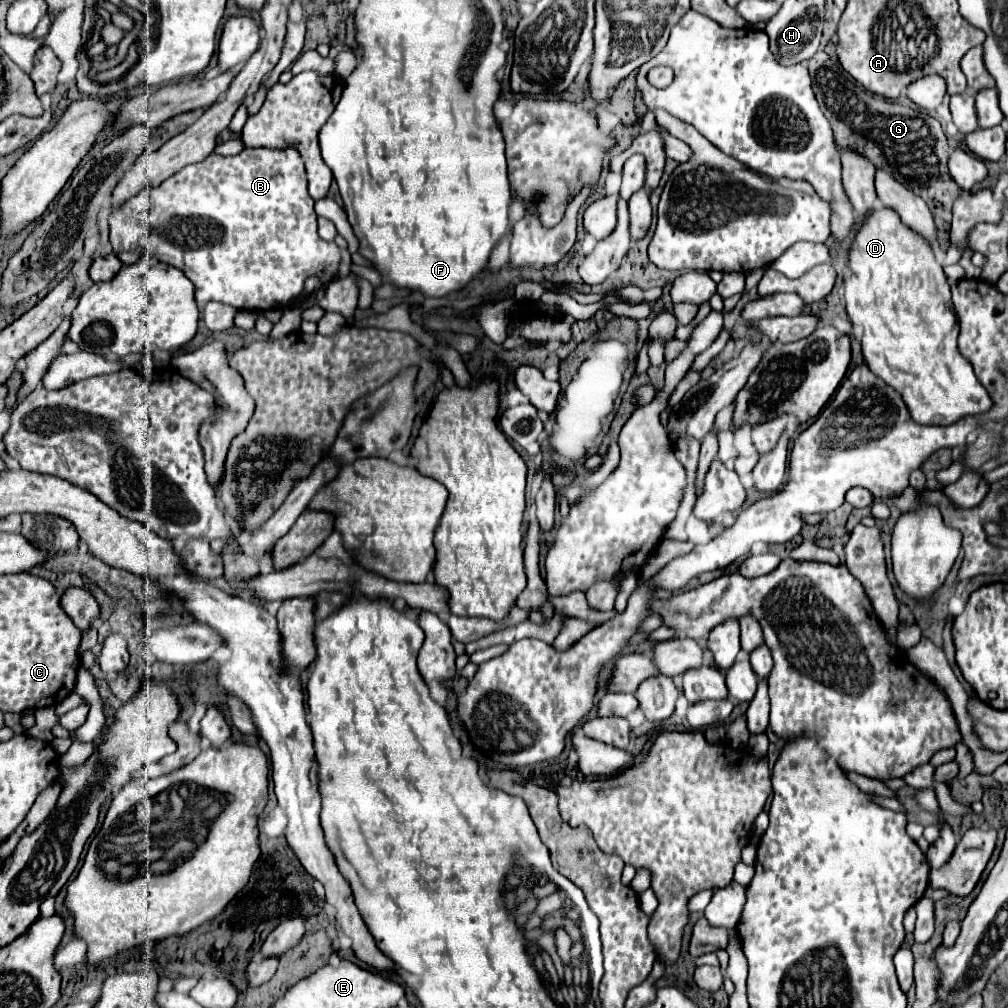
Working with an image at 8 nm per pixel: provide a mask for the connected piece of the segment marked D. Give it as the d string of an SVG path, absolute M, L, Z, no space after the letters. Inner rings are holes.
M876 172L876 194L880 202L888 208L874 210L862 228L856 232L856 238L850 248L850 270L852 276L844 280L844 298L846 312L852 324L862 328L862 354L868 368L892 386L904 400L912 420L916 424L930 426L950 426L968 416L986 414L994 402L986 388L978 382L972 364L962 358L958 350L958 320L950 302L950 286L942 266L936 262L932 248L936 246L936 224L920 196L902 188L888 172Z

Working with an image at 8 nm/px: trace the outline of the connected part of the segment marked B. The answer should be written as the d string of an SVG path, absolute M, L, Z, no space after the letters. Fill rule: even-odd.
M244 148L236 156L210 154L206 160L176 172L158 188L144 188L124 206L126 244L118 244L118 258L122 264L136 264L142 256L150 254L182 270L196 288L194 296L198 306L216 300L238 310L262 312L294 302L302 294L304 278L312 274L324 274L328 280L336 276L340 250L334 242L326 242L318 236L314 200L308 194L302 158L294 148Z

